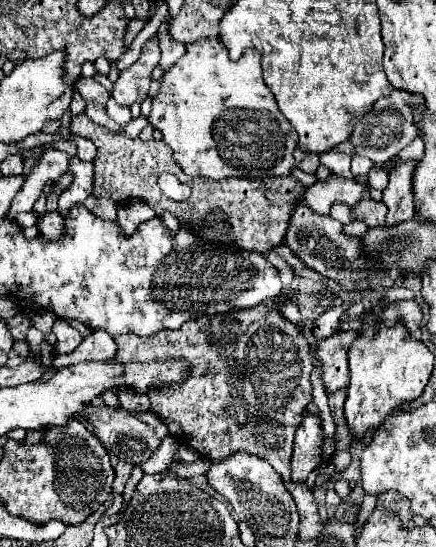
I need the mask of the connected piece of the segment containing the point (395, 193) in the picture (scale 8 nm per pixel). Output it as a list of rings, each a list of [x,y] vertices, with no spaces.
[[[417,160],[399,164],[389,172],[389,184],[383,190],[383,202],[389,208],[385,226],[413,218],[413,166],[417,166]]]

